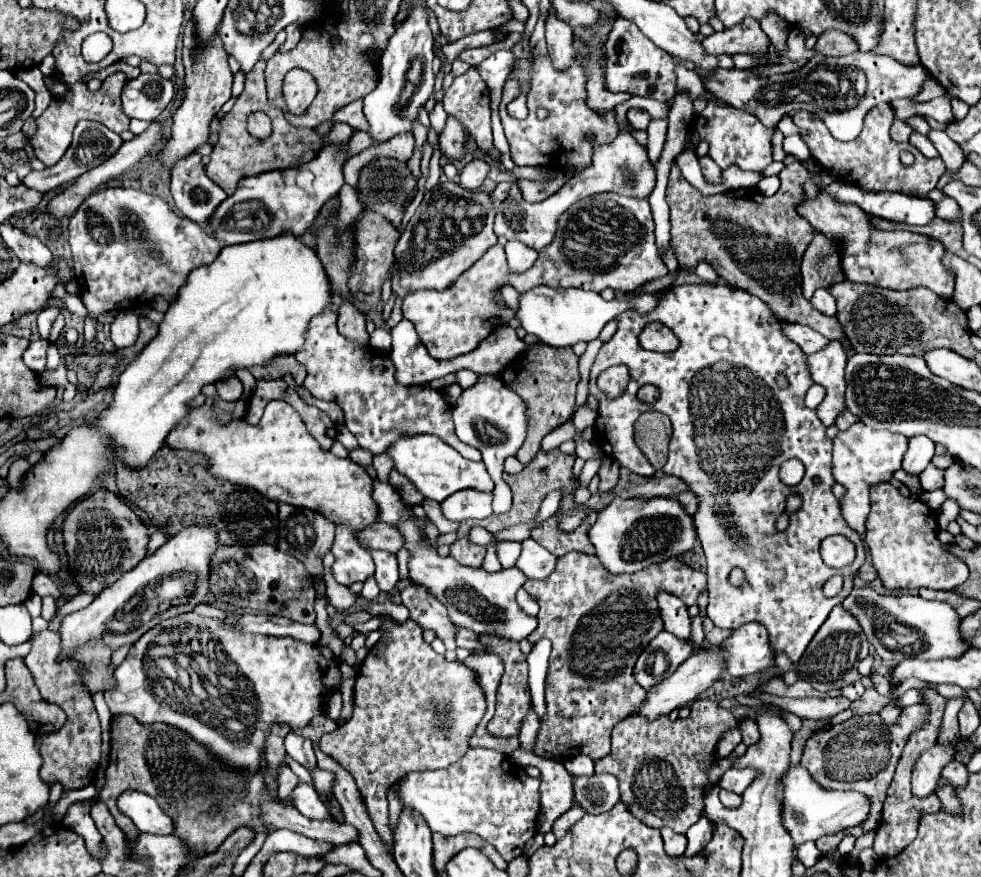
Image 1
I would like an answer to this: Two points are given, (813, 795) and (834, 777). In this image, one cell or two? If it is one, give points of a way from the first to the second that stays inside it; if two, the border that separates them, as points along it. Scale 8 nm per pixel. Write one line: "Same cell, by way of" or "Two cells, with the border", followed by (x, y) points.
Two cells, with the border (800, 764), (808, 770), (812, 779), (820, 787), (826, 789), (826, 791), (857, 791), (863, 793), (868, 799)

